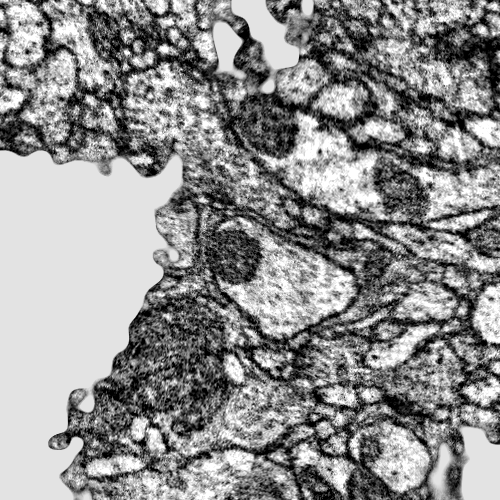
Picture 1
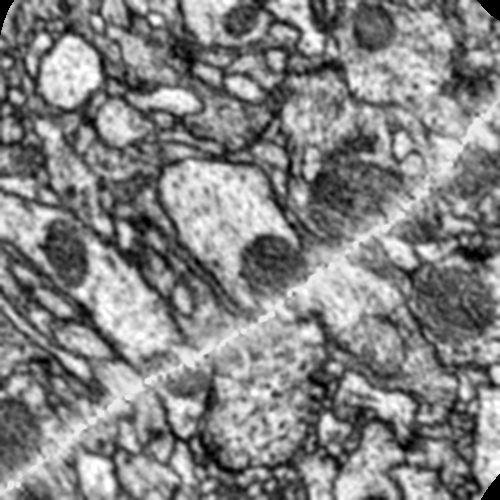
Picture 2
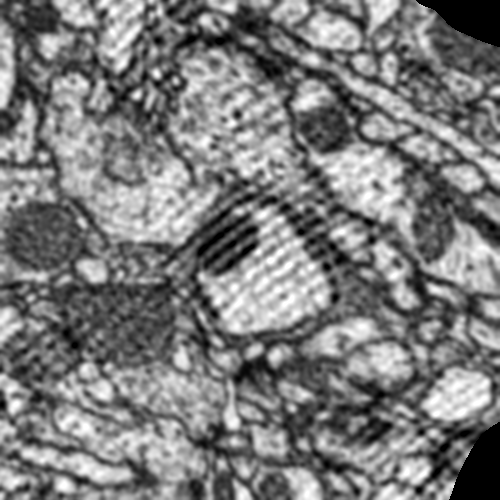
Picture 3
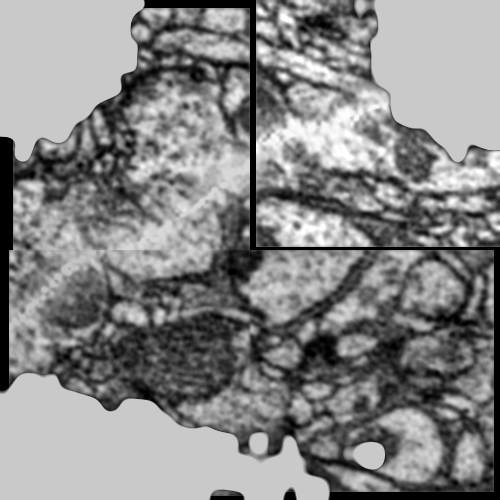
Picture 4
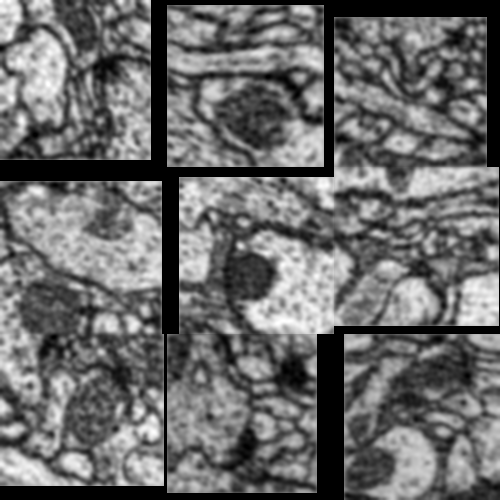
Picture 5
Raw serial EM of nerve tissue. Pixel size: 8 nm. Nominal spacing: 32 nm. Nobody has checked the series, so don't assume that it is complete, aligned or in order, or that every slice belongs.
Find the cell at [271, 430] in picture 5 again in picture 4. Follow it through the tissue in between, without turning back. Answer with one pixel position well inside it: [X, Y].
[302, 411]

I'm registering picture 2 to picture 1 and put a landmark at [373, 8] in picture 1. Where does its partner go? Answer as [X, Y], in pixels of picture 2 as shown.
[13, 387]

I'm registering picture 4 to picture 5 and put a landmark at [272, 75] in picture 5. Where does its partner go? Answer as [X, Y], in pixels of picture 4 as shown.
[266, 69]

